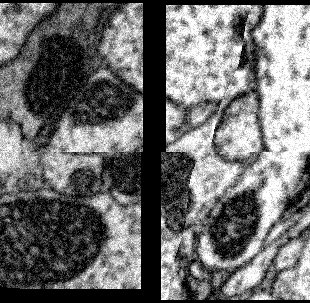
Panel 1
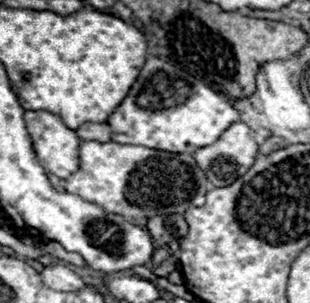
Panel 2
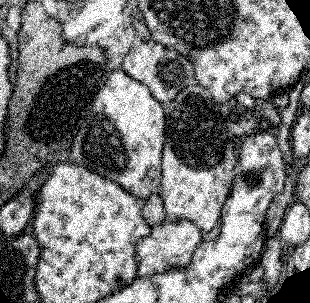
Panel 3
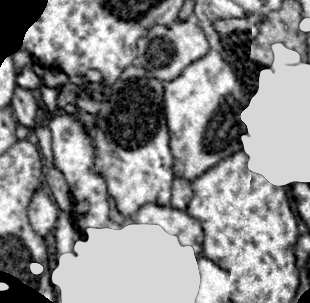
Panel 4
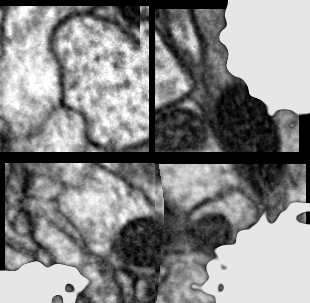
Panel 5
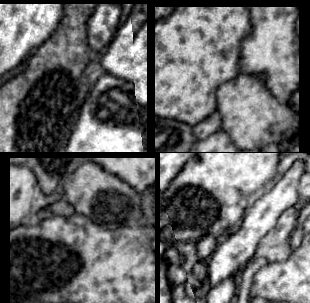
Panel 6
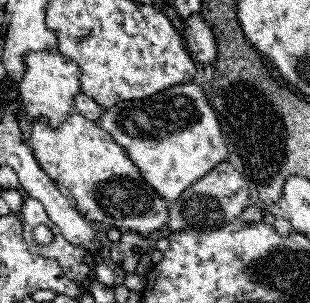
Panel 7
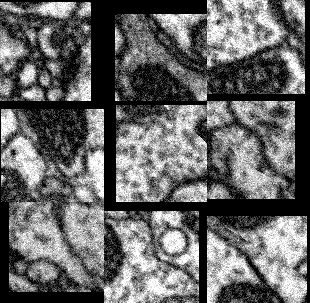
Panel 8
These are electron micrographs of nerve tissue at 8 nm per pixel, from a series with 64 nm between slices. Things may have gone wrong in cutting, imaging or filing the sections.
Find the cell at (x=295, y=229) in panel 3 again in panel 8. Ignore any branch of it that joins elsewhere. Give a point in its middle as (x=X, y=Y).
(x=22, y=286)

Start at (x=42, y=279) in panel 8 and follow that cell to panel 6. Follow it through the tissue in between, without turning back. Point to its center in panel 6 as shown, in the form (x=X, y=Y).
(x=308, y=188)

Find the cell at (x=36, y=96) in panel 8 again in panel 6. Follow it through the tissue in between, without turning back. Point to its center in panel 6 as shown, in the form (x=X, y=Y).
(x=217, y=298)

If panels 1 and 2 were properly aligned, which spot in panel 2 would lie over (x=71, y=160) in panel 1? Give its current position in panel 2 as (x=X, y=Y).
(x=226, y=142)

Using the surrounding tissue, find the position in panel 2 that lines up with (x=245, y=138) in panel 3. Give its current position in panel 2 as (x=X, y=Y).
(x=147, y=234)

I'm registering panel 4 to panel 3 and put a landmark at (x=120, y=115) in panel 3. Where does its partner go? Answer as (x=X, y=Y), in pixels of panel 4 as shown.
(x=213, y=92)

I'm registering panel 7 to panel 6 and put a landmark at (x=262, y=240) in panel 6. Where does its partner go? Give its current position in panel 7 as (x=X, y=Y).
(x=55, y=229)

